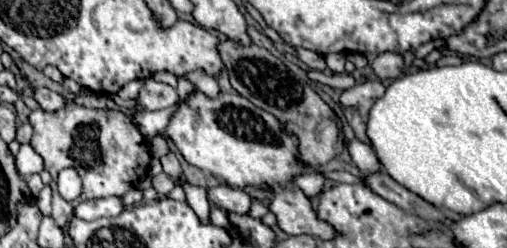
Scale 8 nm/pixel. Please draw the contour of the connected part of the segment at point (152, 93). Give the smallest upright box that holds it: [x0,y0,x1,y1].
[134,78,178,112]

